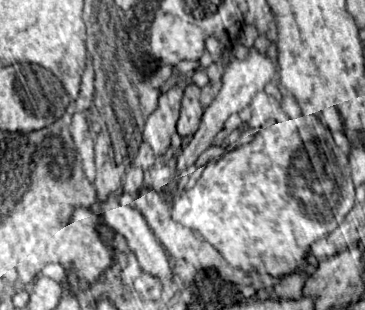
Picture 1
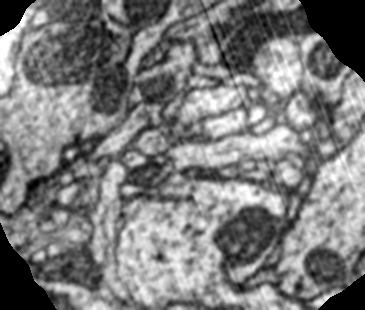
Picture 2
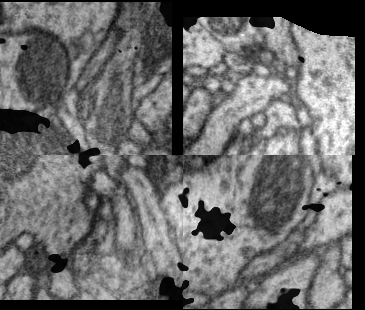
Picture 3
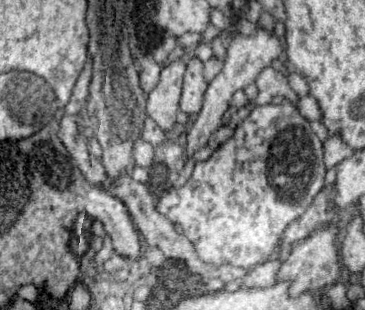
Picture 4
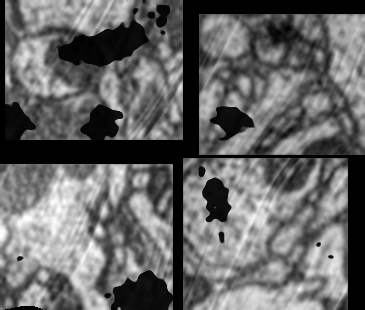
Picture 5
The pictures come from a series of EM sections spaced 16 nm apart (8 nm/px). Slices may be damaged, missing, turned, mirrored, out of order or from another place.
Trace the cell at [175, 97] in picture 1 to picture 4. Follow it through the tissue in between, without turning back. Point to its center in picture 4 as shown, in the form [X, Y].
[163, 104]

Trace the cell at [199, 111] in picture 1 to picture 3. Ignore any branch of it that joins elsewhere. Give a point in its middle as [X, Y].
[197, 108]

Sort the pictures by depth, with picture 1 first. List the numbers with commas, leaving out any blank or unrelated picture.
1, 4, 3, 5, 2

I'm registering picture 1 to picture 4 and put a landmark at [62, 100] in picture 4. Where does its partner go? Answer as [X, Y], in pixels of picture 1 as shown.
[73, 95]

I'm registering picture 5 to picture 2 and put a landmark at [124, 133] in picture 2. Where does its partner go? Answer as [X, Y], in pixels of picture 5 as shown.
[117, 171]

